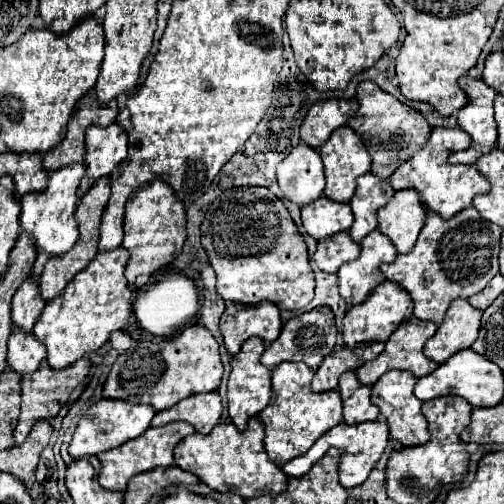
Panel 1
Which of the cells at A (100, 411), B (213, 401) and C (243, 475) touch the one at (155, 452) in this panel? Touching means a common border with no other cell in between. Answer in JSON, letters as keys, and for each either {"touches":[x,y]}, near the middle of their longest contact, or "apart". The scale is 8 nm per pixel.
{"A":{"touches":[123,443]},"B":{"touches":[175,421]},"C":{"touches":[178,443]}}

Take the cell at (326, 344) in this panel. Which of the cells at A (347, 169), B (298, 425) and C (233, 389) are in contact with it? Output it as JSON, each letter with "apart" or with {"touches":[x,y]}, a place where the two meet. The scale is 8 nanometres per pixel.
{"A":"apart","B":{"touches":[294,361]},"C":{"touches":[260,360]}}

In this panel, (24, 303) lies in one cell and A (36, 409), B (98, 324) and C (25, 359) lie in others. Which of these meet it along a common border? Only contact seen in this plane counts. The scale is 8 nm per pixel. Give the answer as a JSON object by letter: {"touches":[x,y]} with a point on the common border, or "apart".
{"A":"apart","B":{"touches":[38,317]},"C":{"touches":[22,331]}}

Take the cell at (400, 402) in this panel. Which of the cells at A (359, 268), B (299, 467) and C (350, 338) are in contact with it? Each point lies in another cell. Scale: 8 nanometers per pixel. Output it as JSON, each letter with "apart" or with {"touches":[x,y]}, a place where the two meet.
{"A":"apart","B":{"touches":[388,427]},"C":"apart"}

